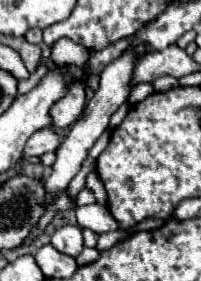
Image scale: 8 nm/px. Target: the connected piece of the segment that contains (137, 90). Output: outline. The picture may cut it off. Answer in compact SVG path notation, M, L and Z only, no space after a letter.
M138 83L138 85L130 91L128 103L130 103L130 105L136 105L136 103L140 103L142 99L146 99L152 91L154 91L154 87L152 87L150 83Z

